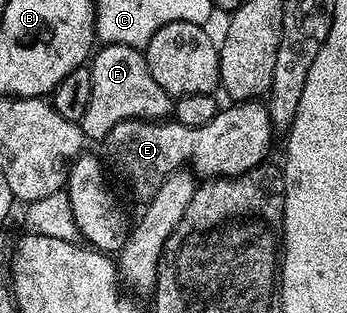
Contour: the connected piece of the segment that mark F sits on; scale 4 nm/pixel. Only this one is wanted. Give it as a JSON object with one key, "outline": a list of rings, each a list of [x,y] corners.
{"outline":[[[101,45],[90,58],[90,84],[90,104],[86,104],[86,112],[79,120],[80,129],[88,140],[104,139],[114,124],[135,118],[144,122],[159,122],[167,119],[174,110],[173,95],[166,93],[162,84],[150,76],[143,49],[134,46]]]}

